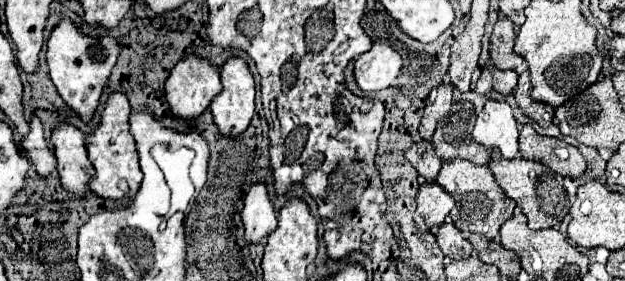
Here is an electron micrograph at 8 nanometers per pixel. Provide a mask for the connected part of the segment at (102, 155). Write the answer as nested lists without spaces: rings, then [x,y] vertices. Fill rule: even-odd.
[[[113,92],[107,98],[105,110],[101,112],[99,126],[93,128],[91,134],[85,136],[85,146],[89,152],[89,160],[95,168],[95,176],[89,180],[89,190],[103,198],[123,198],[133,196],[141,184],[141,170],[139,170],[139,156],[135,148],[135,138],[129,130],[129,100],[121,92]]]

